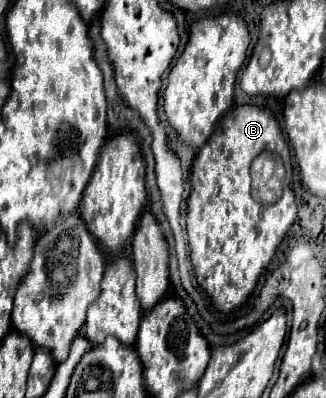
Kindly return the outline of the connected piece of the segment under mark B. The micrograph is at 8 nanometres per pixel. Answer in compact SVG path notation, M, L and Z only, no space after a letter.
M235 106L221 118L219 126L215 128L207 144L199 150L191 166L193 190L187 200L187 220L185 220L187 224L185 230L189 240L189 258L195 270L197 284L207 292L215 310L219 312L233 312L249 298L249 294L255 290L259 282L259 276L265 272L267 264L273 260L279 244L283 242L285 234L289 232L289 228L297 218L295 194L287 182L281 198L275 204L261 204L251 196L251 162L265 150L279 154L285 160L287 170L291 172L289 146L273 114L259 106Z

